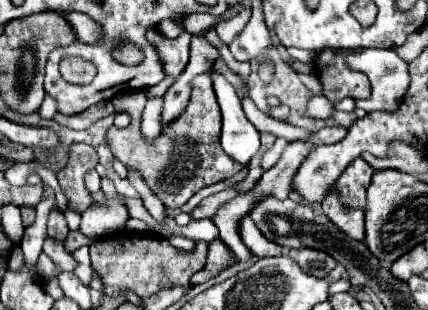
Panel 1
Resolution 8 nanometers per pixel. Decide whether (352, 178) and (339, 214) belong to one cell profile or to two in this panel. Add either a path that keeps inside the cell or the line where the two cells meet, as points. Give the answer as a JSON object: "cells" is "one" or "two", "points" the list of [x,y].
{"cells":"two","points":[[330,192],[336,192],[338,196],[341,198],[343,205],[346,205],[350,208],[364,210]]}

